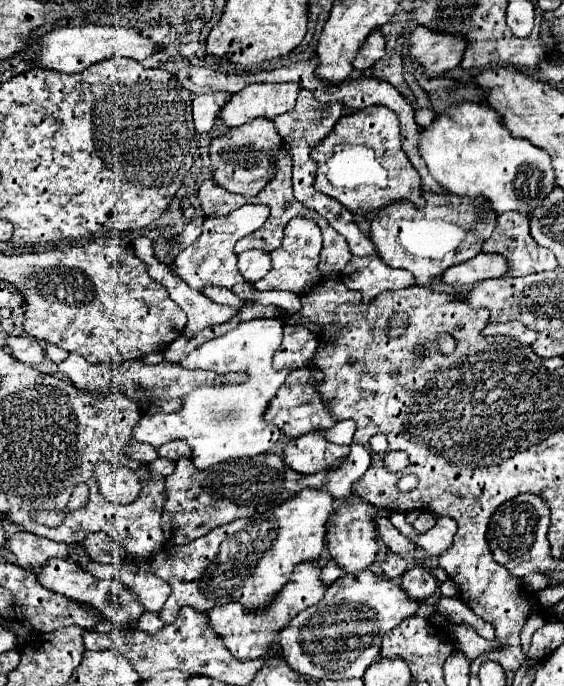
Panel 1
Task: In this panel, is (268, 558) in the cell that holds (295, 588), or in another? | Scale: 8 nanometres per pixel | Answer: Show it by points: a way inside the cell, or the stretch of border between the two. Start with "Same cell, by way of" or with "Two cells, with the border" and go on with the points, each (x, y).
Two cells, with the border (262, 610), (272, 606), (274, 599), (282, 591), (284, 585), (288, 583), (297, 566), (300, 566), (302, 563), (320, 562)

